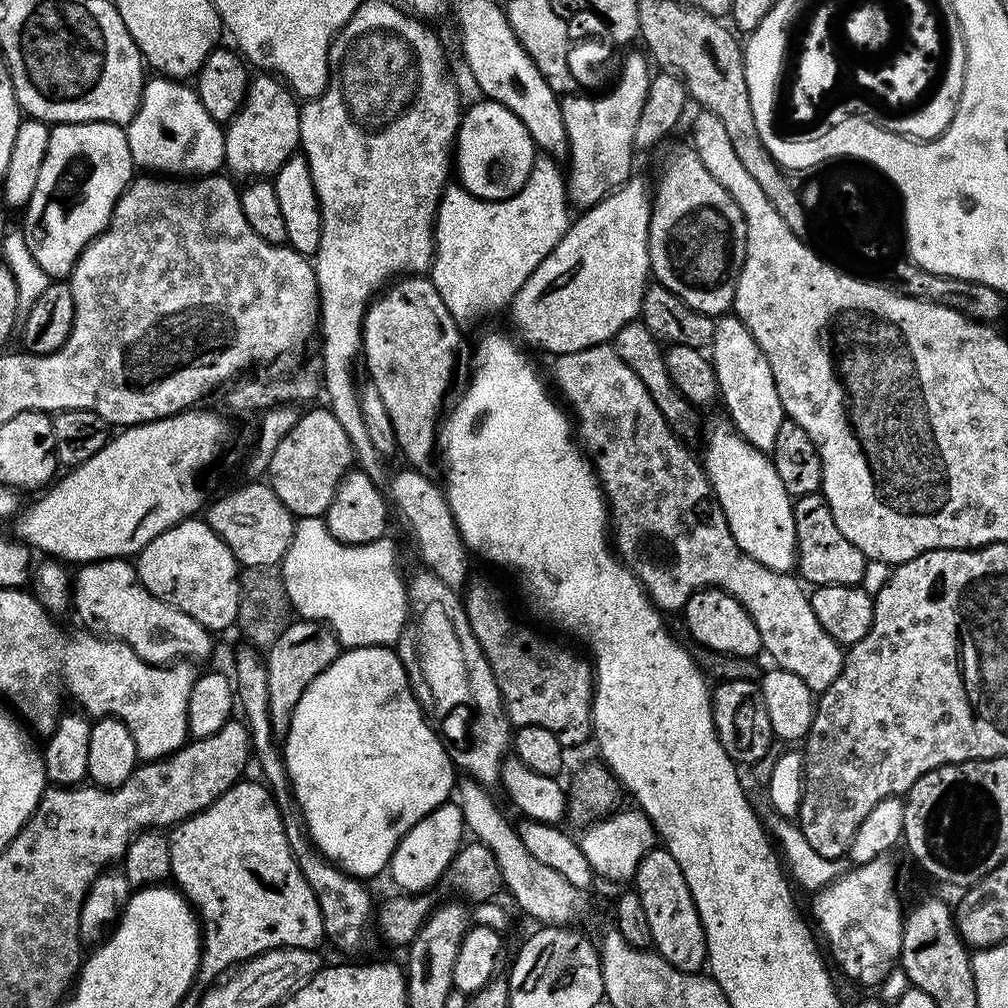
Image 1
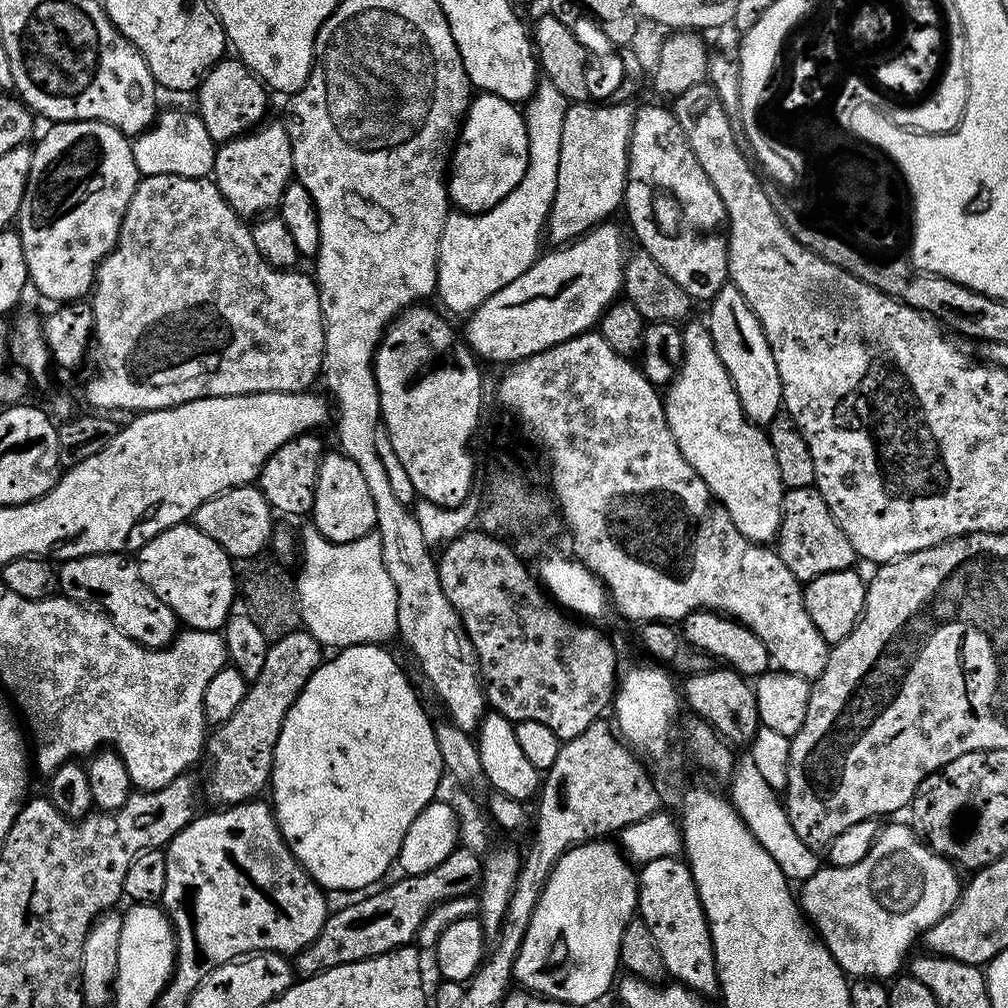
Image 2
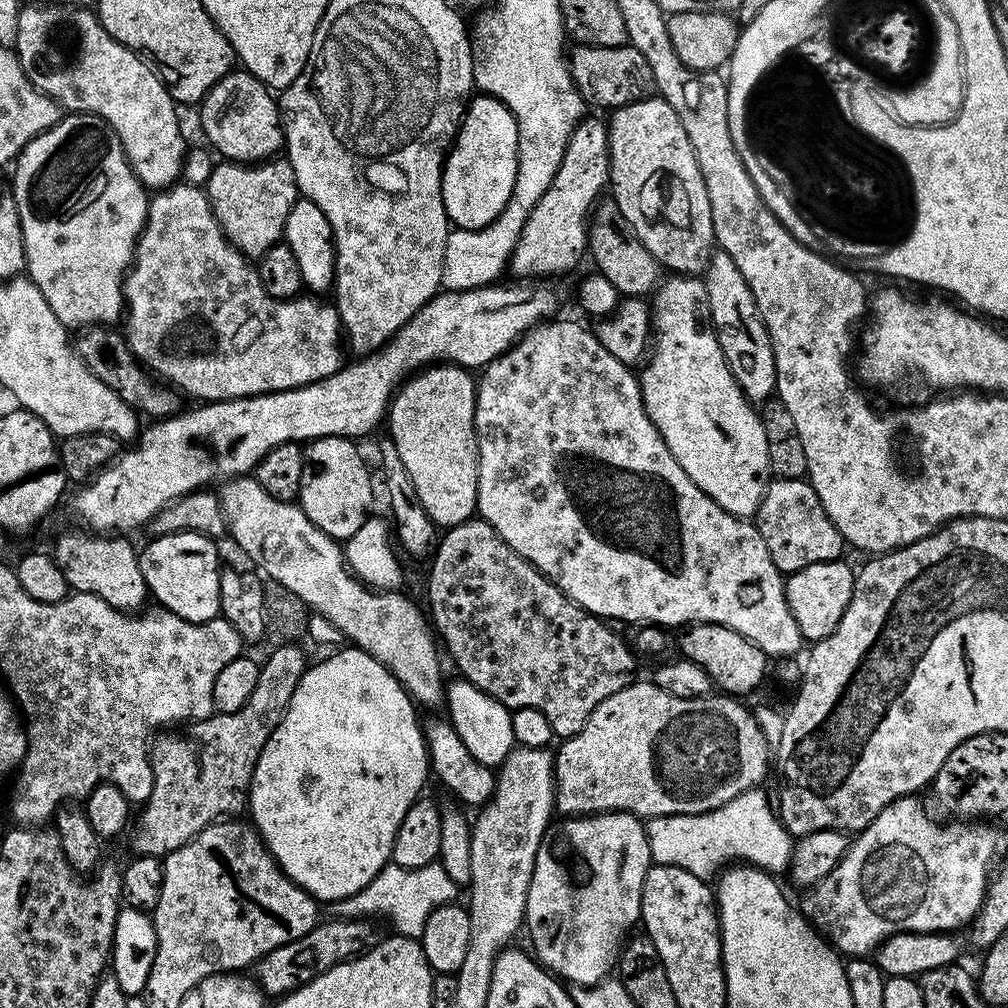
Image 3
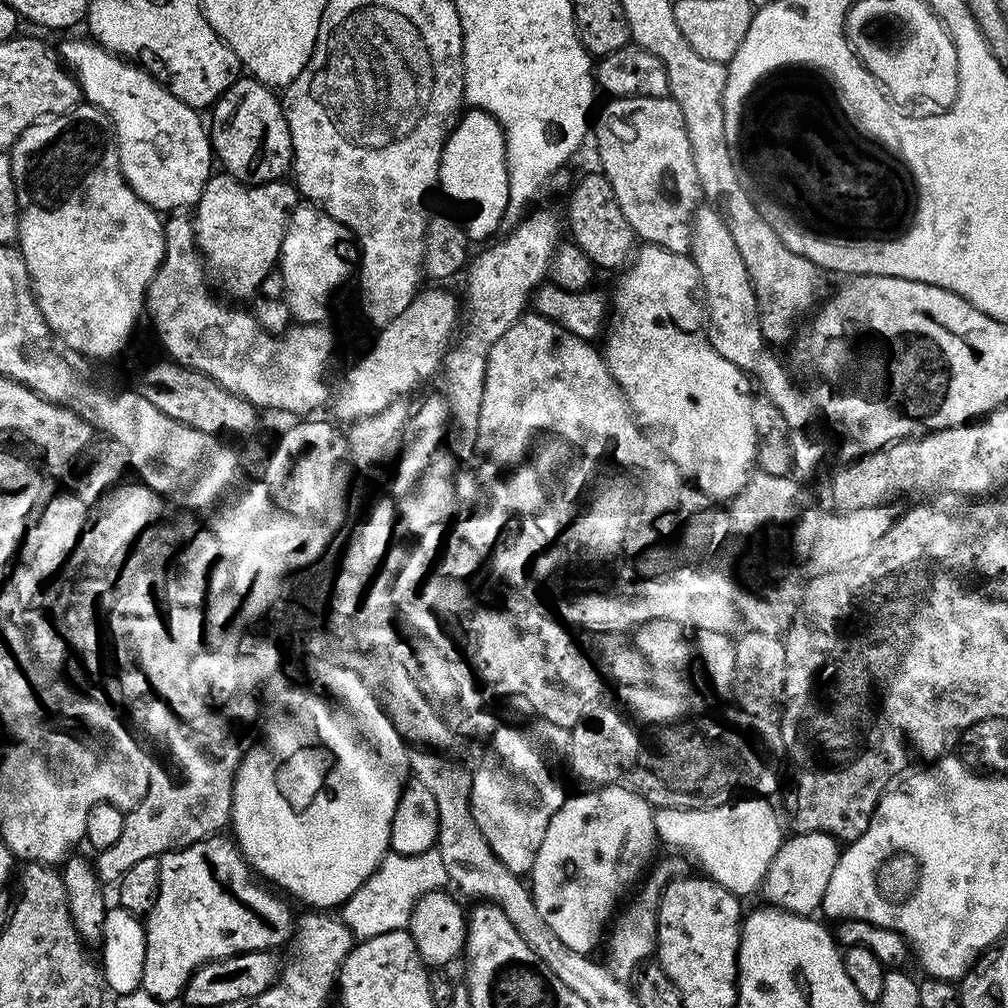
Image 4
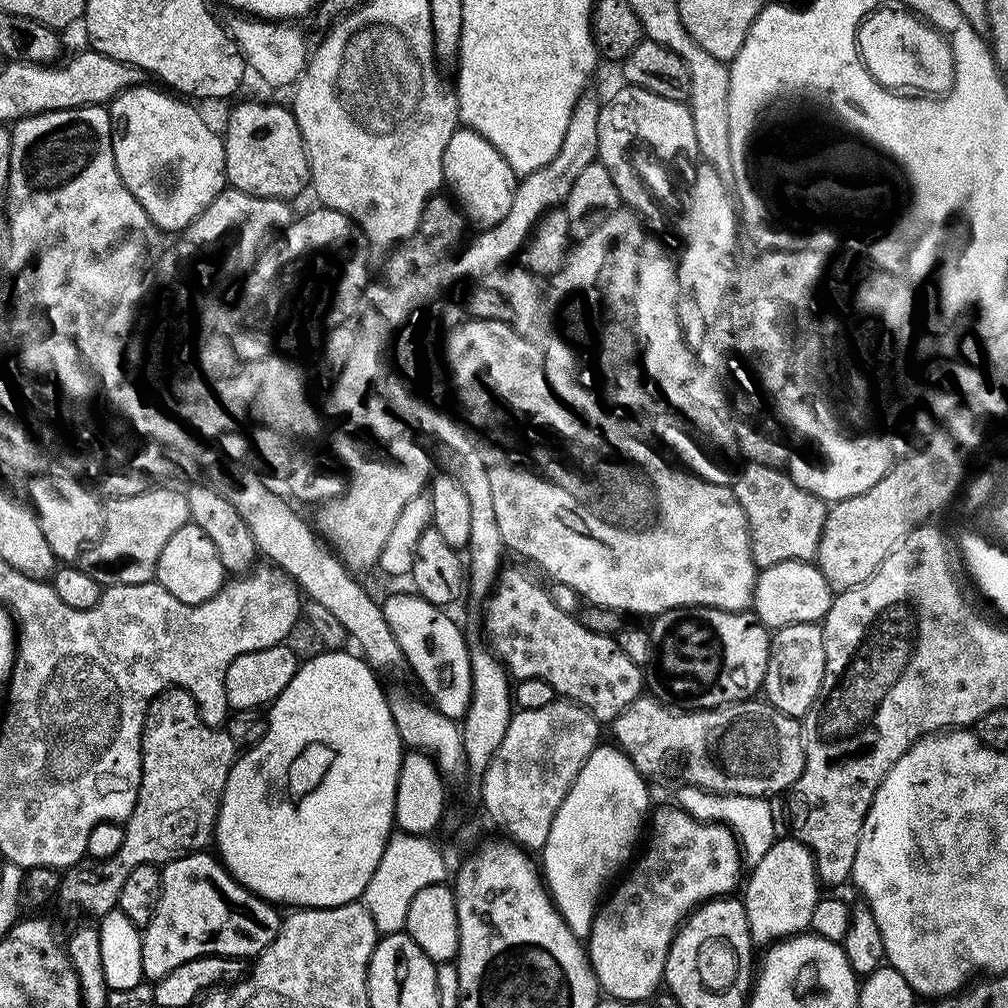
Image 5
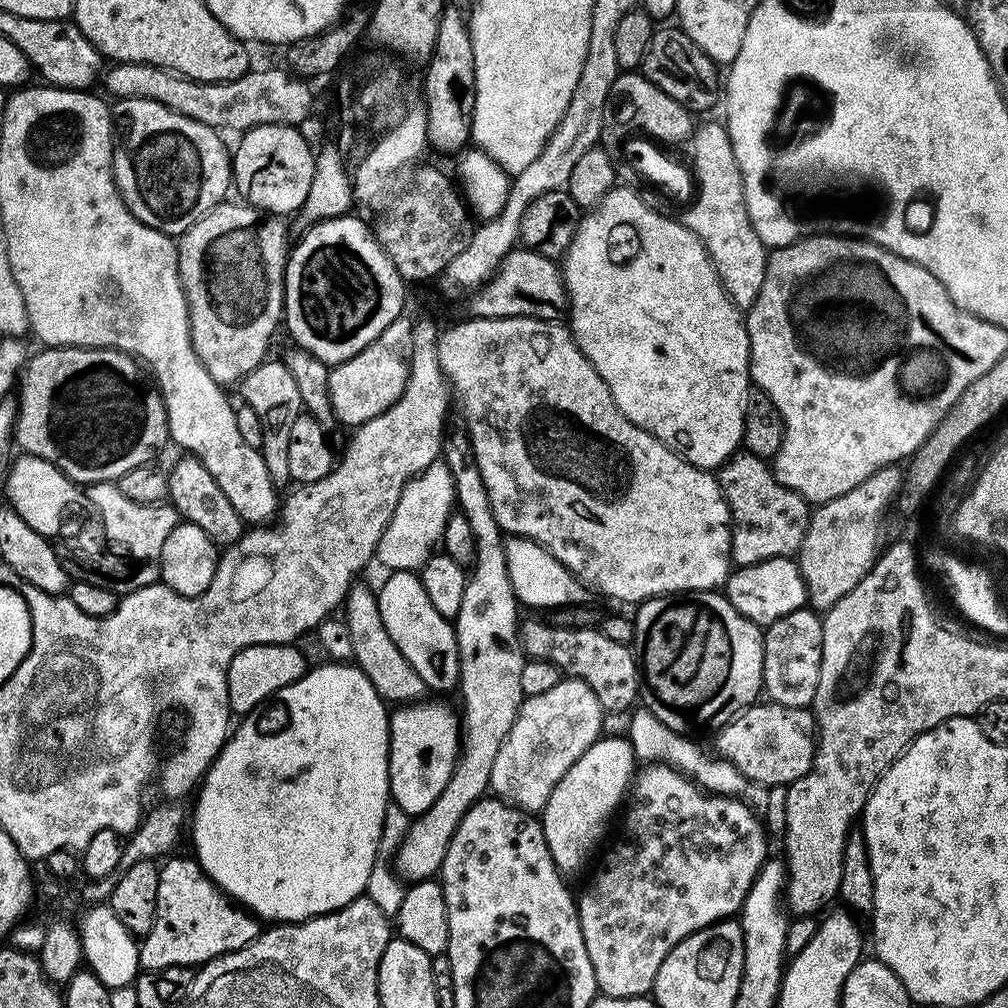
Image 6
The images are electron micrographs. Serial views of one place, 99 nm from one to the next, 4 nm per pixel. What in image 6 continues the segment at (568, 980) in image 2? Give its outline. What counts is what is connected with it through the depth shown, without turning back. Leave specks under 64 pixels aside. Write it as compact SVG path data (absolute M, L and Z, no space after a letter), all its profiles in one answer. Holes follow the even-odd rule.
M605 735L603 738L595 740L586 750L586 754L582 754L582 758L578 758L578 762L574 762L574 766L570 766L570 770L566 770L566 774L562 774L562 782L558 782L558 786L554 786L542 813L542 823L546 842L550 846L550 854L561 873L569 874L568 872L578 871L591 858L592 851L599 846L608 819L615 814L616 807L618 807L618 812L630 791L630 785L634 779L632 759L634 759L634 753L628 739L623 735Z

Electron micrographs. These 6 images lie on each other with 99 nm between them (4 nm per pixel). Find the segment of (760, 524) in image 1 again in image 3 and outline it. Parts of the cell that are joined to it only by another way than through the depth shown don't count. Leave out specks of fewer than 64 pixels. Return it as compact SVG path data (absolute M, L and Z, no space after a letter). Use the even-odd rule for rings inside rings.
M672 274L669 277L669 280L667 277L657 287L654 293L656 301L652 300L650 304L651 311L654 313L651 317L654 339L650 344L650 355L642 368L644 373L641 371L638 376L638 390L646 406L646 414L650 422L654 422L658 434L662 434L678 466L682 466L682 470L690 474L693 482L710 499L718 502L722 510L735 516L755 517L770 483L766 430L760 421L759 411L738 386L722 354L716 329L712 327L710 294L706 290L703 279L683 274Z

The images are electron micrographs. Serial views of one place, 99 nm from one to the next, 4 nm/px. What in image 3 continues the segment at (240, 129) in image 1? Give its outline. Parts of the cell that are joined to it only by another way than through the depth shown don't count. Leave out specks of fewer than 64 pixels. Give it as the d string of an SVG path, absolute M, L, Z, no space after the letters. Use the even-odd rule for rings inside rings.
M273 158L259 164L217 163L206 183L206 191L208 201L212 203L214 214L222 226L225 236L228 237L228 241L249 258L263 256L266 250L270 250L270 246L277 244L283 237L286 218L298 199L294 170L287 158Z

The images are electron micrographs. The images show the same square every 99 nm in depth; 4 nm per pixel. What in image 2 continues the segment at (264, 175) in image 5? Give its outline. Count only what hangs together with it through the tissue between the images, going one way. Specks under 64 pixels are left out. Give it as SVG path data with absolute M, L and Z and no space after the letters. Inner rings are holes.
M238 58L218 61L200 81L198 95L200 95L198 115L209 131L210 138L215 142L233 140L245 132L251 132L267 117L264 115L268 112L269 89L264 81L255 76Z

